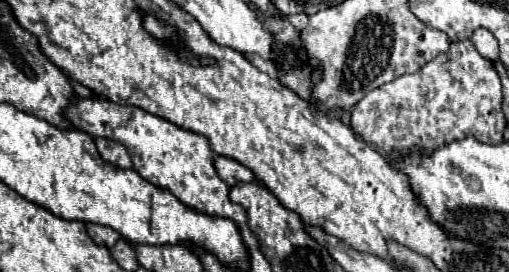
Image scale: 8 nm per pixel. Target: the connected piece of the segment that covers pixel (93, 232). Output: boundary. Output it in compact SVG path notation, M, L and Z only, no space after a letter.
M88 224L88 234L94 240L94 244L106 246L106 248L110 248L116 240L120 240L120 234L118 232L104 230L104 226L98 226L98 224Z

